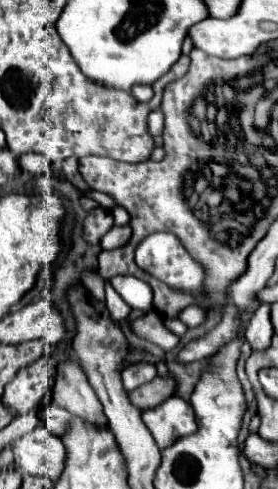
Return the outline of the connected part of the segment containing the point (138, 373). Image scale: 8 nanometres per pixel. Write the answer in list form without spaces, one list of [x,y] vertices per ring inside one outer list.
[[[138,361],[138,363],[128,365],[126,371],[122,371],[122,383],[124,383],[126,391],[140,387],[142,383],[148,383],[154,377],[156,377],[156,363]]]

